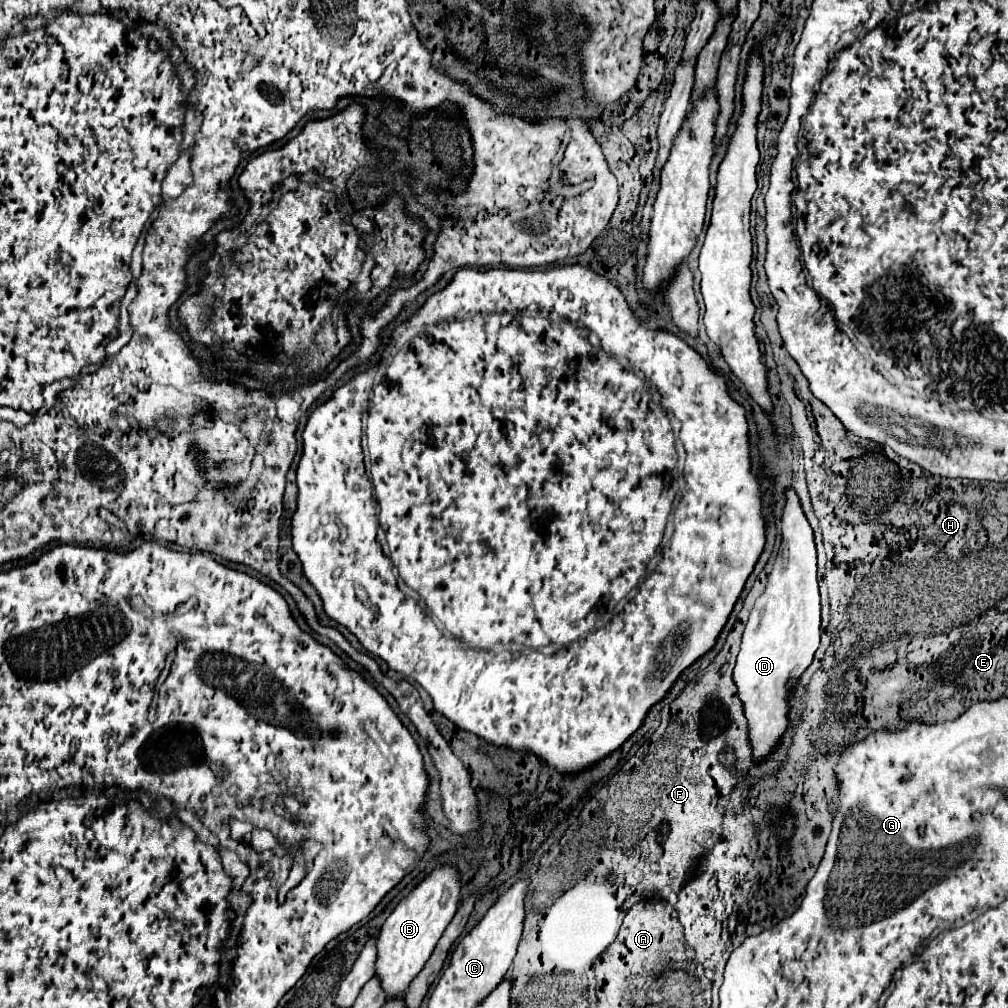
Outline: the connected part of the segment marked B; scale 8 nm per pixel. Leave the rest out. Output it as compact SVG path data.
M443 866L437 868L431 876L427 876L405 900L401 900L391 912L391 916L385 920L377 936L375 976L379 978L381 990L385 992L387 1000L403 996L411 980L423 970L437 940L441 938L447 924L457 912L459 896L461 884L457 872L451 866Z

